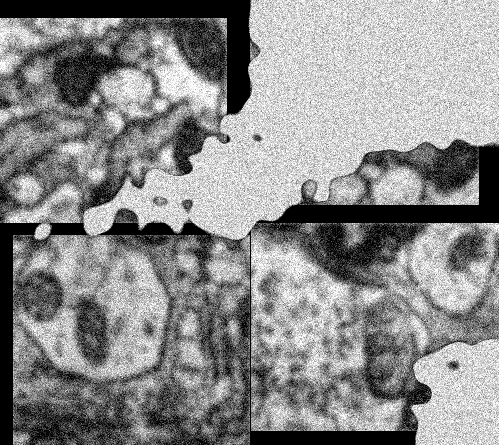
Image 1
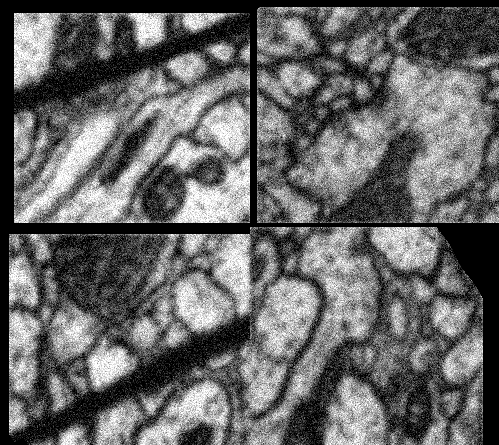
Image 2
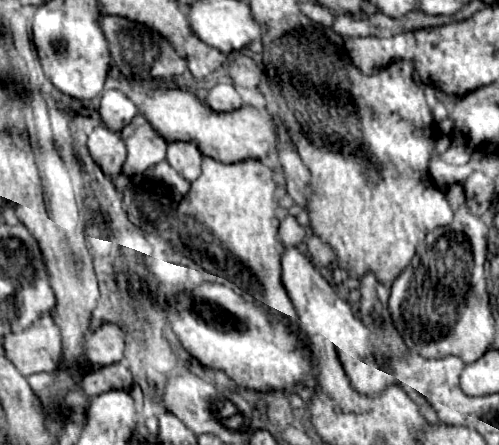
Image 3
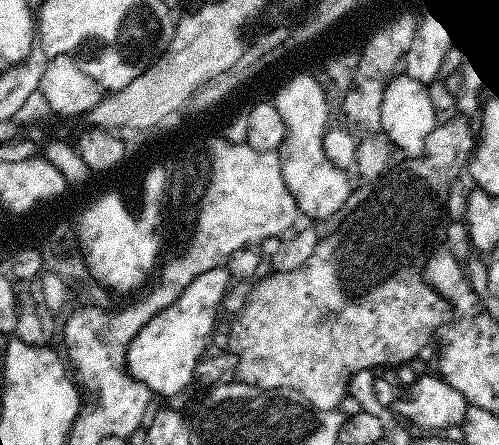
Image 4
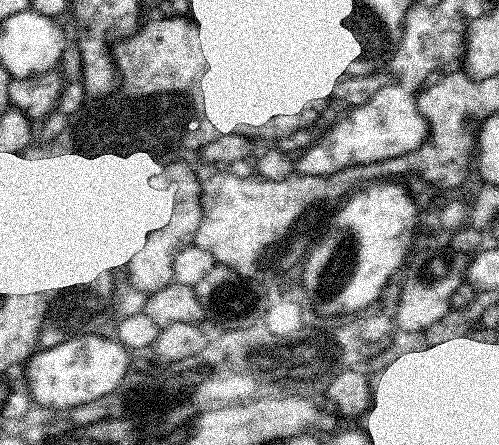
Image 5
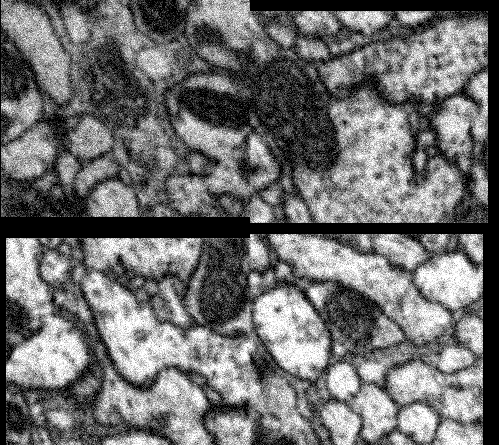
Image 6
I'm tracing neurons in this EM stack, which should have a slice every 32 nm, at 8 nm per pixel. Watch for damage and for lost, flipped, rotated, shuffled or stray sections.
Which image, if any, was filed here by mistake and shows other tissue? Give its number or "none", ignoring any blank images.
1

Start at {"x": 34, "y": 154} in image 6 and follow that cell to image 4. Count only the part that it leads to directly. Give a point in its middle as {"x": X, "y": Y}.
{"x": 69, "y": 94}

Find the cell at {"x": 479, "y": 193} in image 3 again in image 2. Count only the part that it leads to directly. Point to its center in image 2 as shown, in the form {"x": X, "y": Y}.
{"x": 361, "y": 48}

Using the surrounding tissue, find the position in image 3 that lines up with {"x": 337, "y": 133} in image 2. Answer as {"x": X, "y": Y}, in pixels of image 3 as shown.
{"x": 420, "y": 125}

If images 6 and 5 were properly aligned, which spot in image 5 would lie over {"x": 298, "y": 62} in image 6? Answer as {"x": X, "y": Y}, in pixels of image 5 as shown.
{"x": 82, "y": 117}

